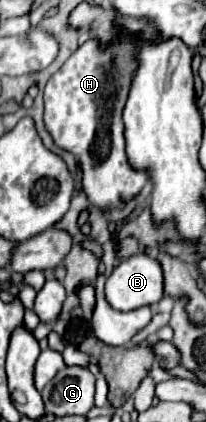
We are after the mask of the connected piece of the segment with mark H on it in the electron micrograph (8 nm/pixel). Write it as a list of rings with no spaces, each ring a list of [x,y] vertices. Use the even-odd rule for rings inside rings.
[[[119,17],[117,23],[123,27],[121,43],[115,43],[101,51],[97,41],[89,39],[67,59],[67,63],[49,79],[45,87],[47,131],[51,133],[57,147],[67,149],[79,157],[79,163],[83,167],[83,191],[89,203],[101,213],[109,213],[111,209],[121,207],[137,197],[149,179],[145,171],[135,171],[127,163],[121,113],[127,101],[131,77],[137,69],[137,63],[133,59],[135,43],[131,41],[131,35],[157,41],[159,31],[143,19]]]

